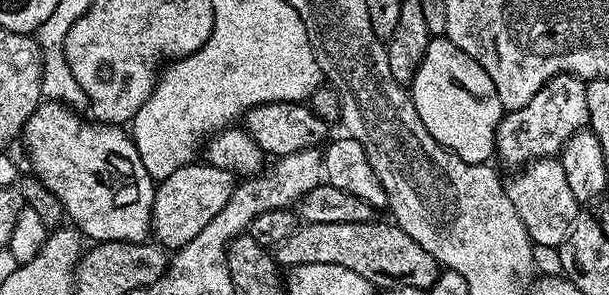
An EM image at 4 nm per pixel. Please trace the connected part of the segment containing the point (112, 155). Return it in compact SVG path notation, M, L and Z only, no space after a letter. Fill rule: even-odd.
M57 100L39 103L37 110L33 110L33 114L23 125L21 133L21 141L23 140L24 146L27 147L27 160L31 163L30 171L50 192L57 194L66 219L78 228L88 241L146 241L151 232L156 181L151 179L149 170L145 170L137 154L137 146L122 127L87 120L82 120L79 114Z

